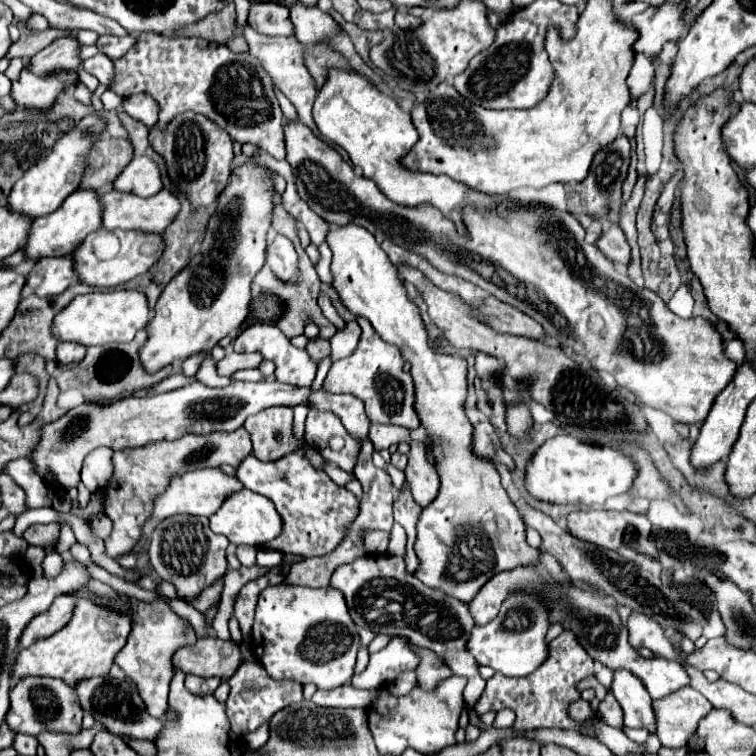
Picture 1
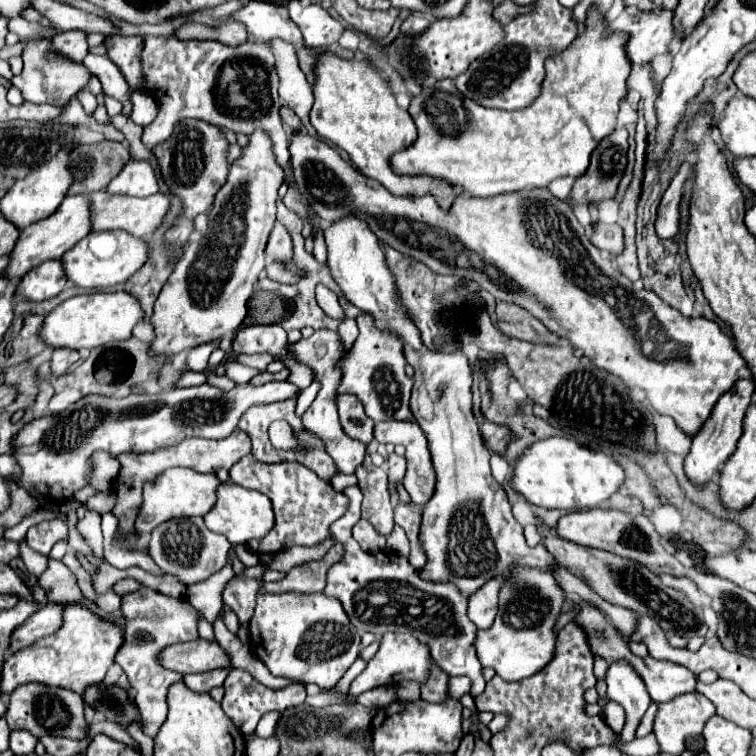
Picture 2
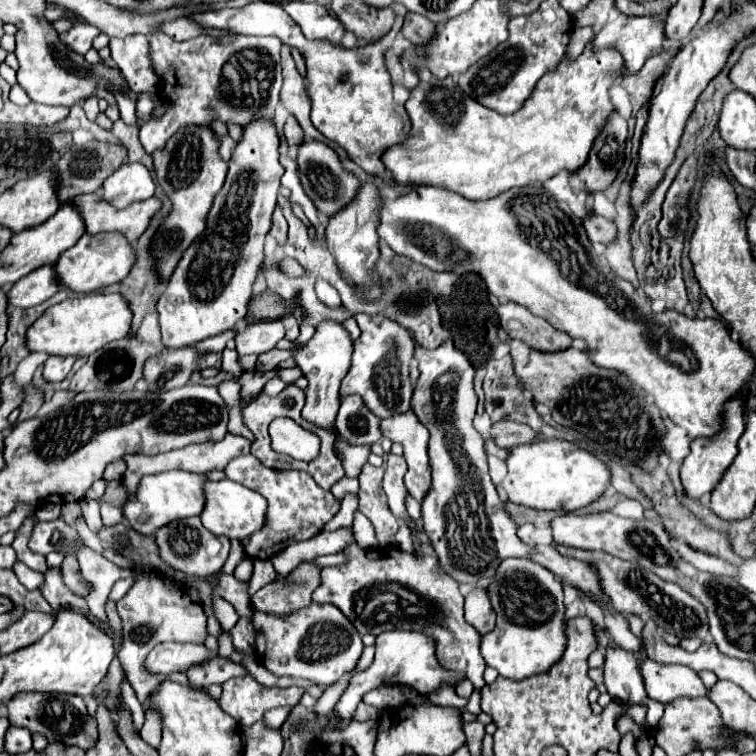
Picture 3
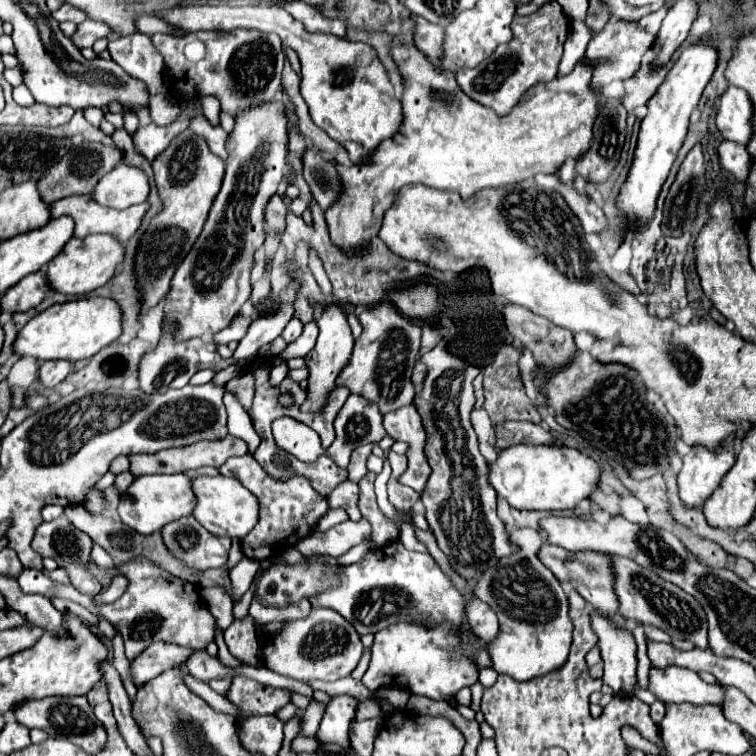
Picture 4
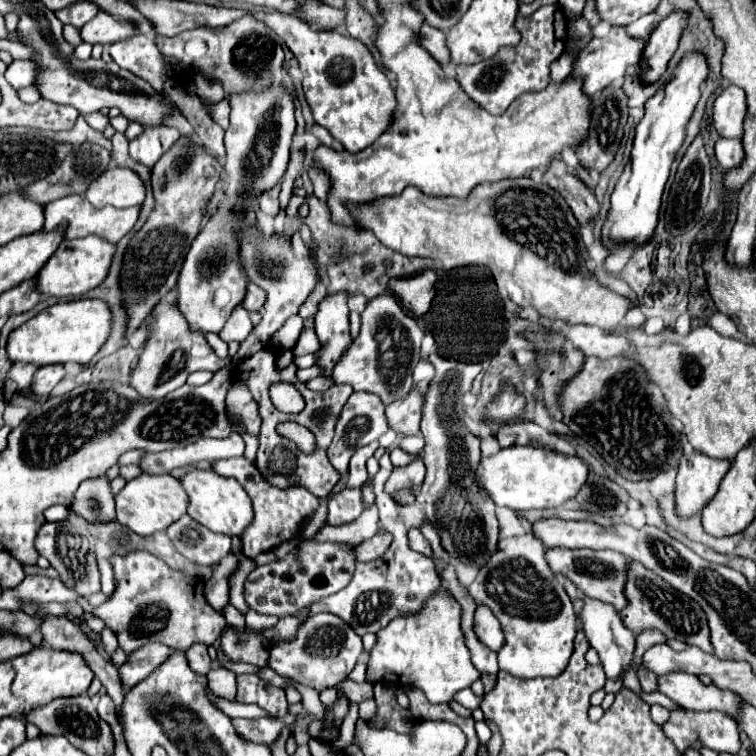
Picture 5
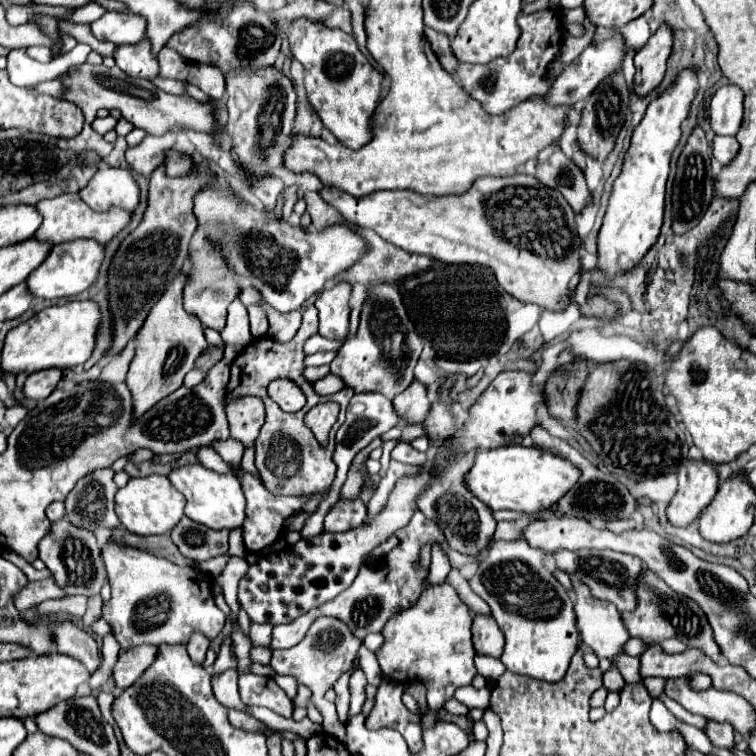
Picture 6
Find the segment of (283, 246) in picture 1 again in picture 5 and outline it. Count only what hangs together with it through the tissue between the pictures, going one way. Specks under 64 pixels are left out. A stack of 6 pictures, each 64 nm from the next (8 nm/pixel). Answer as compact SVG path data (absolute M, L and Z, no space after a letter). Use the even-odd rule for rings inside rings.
M276 184L276 188L272 188L270 192L264 192L262 196L258 196L258 202L260 202L260 210L264 214L270 214L270 216L276 216L278 214L278 192L280 192L280 184Z

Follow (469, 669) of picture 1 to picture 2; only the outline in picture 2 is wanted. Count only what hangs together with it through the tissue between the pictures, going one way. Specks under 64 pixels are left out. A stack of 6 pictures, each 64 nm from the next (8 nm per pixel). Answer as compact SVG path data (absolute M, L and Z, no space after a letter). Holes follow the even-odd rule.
M358 485L349 486L344 494L350 500L347 512L330 527L334 538L344 544L344 558L332 564L326 574L326 588L322 594L342 602L344 612L360 634L372 632L376 638L386 632L408 632L418 636L420 642L430 646L434 662L448 676L468 676L472 680L472 696L484 690L482 664L474 652L476 628L466 616L466 596L454 588L454 584L434 584L420 576L420 570L412 568L406 556L396 554L390 548L378 552L364 552L352 537L352 527L361 517L362 492Z

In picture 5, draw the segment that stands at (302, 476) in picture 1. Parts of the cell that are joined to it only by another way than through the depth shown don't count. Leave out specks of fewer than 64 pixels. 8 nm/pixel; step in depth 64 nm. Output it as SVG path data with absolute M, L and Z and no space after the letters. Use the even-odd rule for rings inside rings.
M228 458L228 460L216 460L212 462L212 470L216 470L222 476L234 476L242 488L246 490L246 494L252 500L252 508L254 508L254 520L252 524L246 528L246 532L242 532L242 552L248 558L256 558L260 552L272 550L278 544L282 544L284 540L290 540L292 536L298 534L300 524L314 514L314 510L318 508L320 500L310 494L304 488L288 488L288 490L278 490L272 488L264 476L256 470L256 466L252 462L248 462L246 458Z

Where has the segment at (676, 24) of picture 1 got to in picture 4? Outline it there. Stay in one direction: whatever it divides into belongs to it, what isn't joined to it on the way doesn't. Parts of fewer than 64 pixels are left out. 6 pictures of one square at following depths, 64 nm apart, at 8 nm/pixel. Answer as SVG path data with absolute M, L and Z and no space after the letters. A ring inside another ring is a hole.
M610 20L606 24L606 28L596 34L586 52L584 52L584 64L592 66L592 86L596 90L608 86L612 80L626 80L630 76L636 74L636 70L640 68L642 56L644 52L648 52L654 44L654 36L648 34L646 30L642 30L636 22L622 22L622 20ZM596 62L596 64L592 64Z

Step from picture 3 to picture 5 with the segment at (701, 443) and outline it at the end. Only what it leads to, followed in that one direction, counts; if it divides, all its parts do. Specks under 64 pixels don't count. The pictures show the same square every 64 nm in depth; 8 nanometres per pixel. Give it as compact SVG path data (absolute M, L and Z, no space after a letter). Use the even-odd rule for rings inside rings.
M700 452L684 456L678 466L674 492L678 516L698 514L714 498L728 468L730 462L716 460Z

